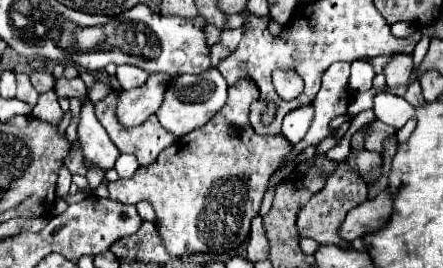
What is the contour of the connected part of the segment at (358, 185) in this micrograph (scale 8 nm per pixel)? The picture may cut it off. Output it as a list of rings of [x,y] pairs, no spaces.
[[[340,162],[338,170],[326,180],[326,186],[318,194],[314,194],[306,206],[302,206],[298,220],[296,220],[300,236],[312,238],[318,244],[334,244],[338,248],[350,250],[352,244],[348,240],[340,238],[340,226],[342,226],[342,220],[346,218],[346,214],[352,208],[356,208],[358,204],[362,204],[366,200],[366,196],[368,196],[368,186],[362,180],[362,176],[358,172],[350,172],[350,166]]]

